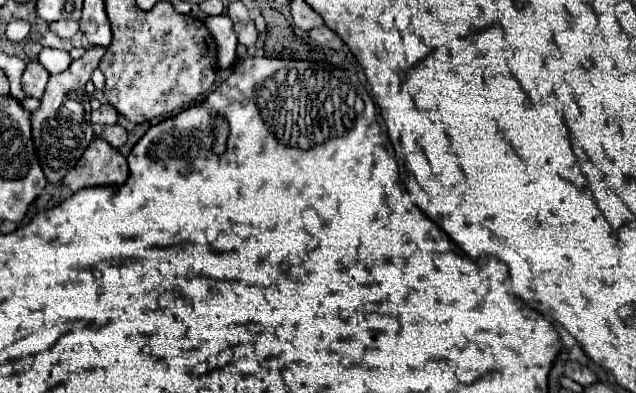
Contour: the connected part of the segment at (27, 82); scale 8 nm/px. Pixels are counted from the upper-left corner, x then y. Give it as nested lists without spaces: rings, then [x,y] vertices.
[[[30,61],[24,69],[24,75],[22,75],[22,89],[26,91],[28,97],[40,99],[44,95],[48,77],[50,77],[50,73],[46,71],[46,67],[42,63]]]

